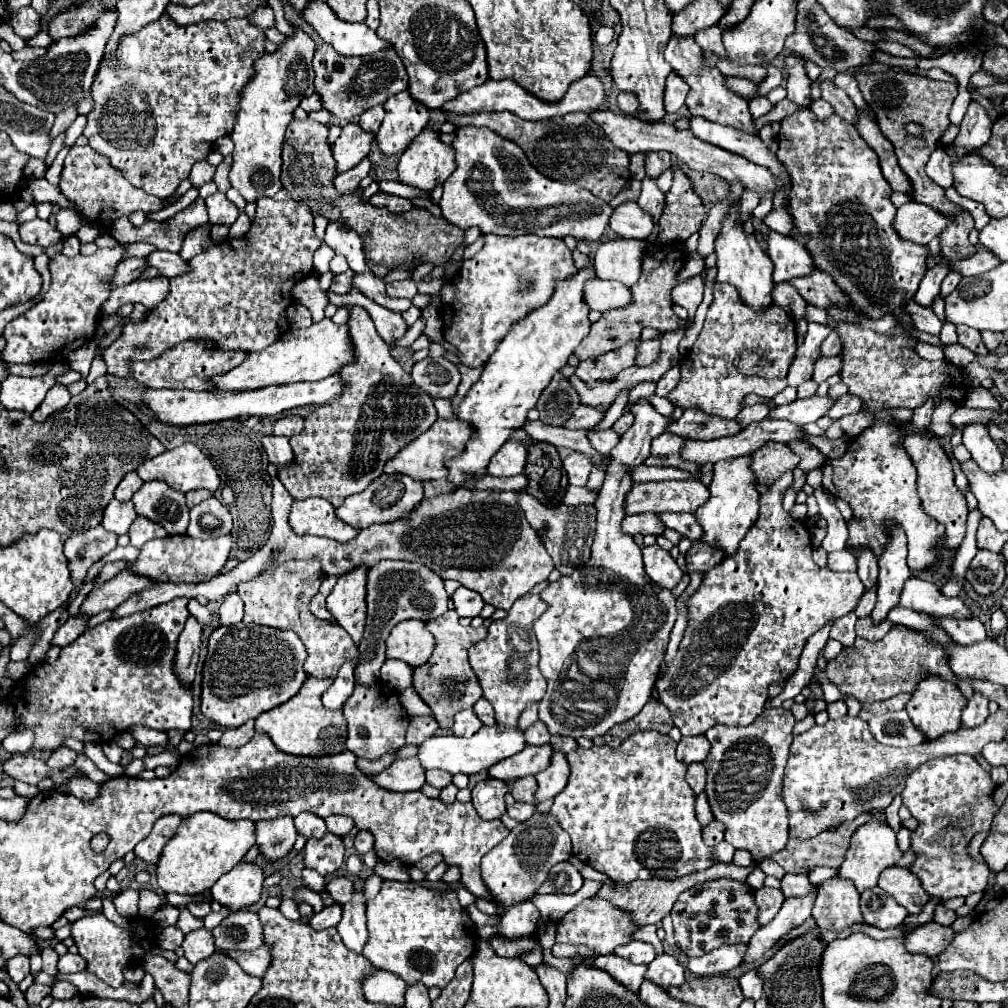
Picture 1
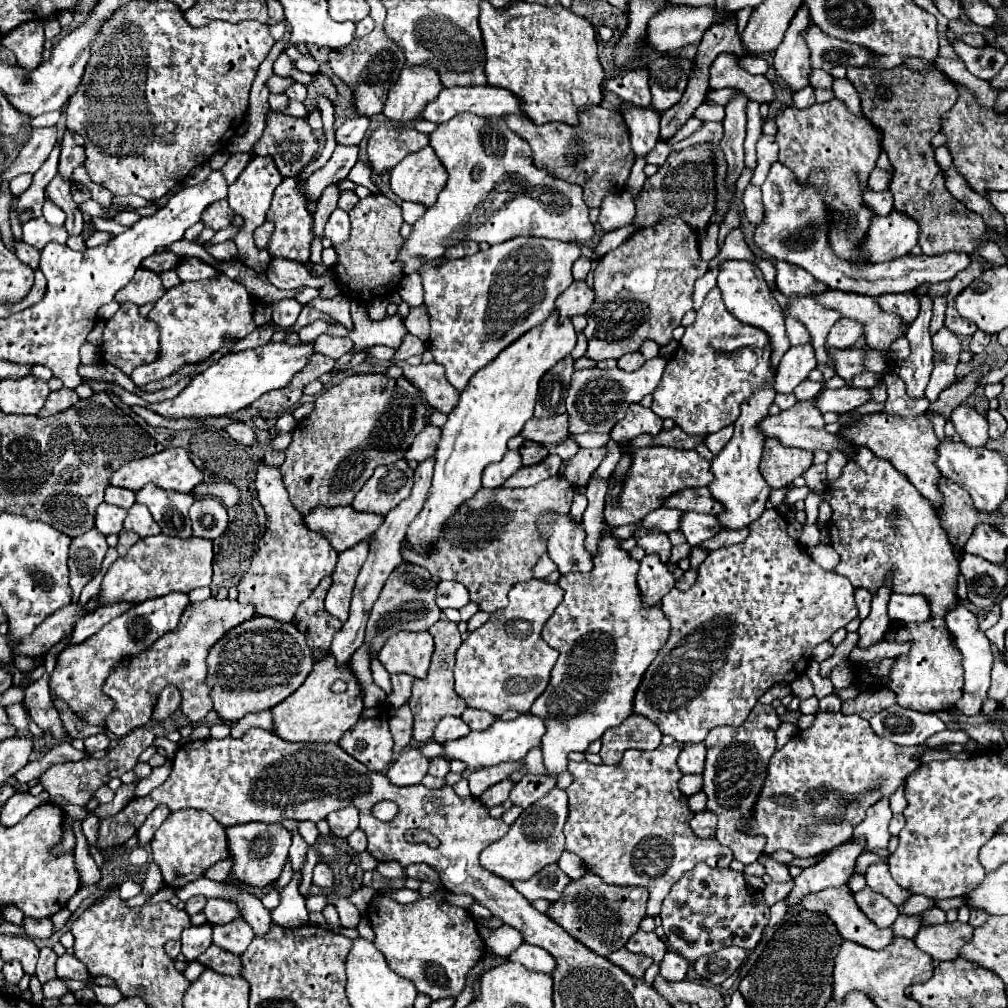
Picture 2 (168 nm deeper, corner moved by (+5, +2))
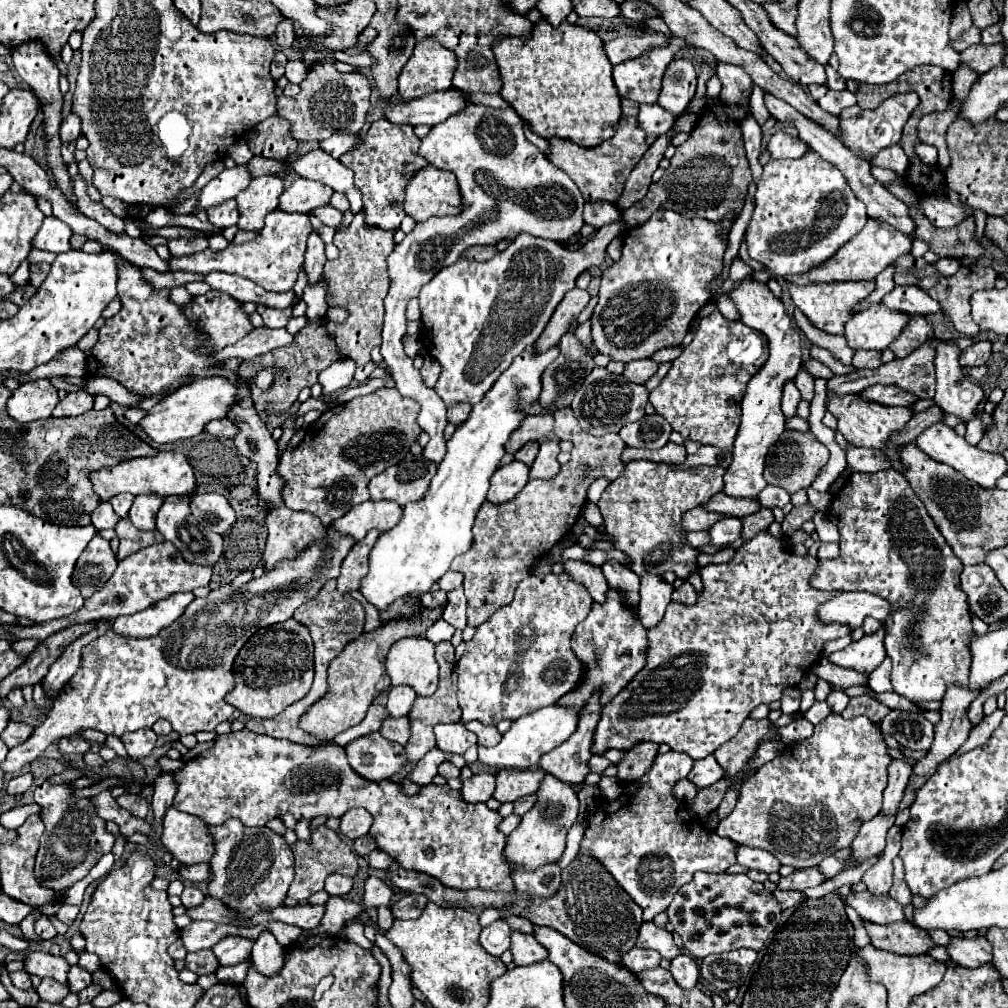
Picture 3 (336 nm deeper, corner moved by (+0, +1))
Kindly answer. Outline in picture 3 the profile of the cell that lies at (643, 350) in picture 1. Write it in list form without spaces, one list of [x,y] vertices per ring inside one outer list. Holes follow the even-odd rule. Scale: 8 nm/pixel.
[[[635,360],[635,362],[627,362],[625,364],[625,378],[631,382],[639,382],[645,384],[655,372],[657,372],[657,362],[653,360]]]

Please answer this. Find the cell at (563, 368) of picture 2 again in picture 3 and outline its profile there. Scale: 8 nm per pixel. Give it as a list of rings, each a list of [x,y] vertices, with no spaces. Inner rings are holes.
[[[571,332],[561,338],[559,350],[561,354],[543,372],[543,392],[539,398],[541,406],[555,406],[555,410],[571,406],[575,390],[579,390],[587,374],[595,368],[593,356],[585,352]]]

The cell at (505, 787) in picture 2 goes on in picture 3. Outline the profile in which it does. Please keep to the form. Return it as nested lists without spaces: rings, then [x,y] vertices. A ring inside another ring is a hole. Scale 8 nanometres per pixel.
[[[499,770],[493,798],[499,802],[515,802],[521,796],[537,792],[543,776],[543,770]]]

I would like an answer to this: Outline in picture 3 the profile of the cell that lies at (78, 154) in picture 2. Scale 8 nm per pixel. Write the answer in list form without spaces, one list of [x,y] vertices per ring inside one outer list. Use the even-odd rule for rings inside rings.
[[[69,114],[61,124],[61,142],[75,142],[81,136],[81,120]]]

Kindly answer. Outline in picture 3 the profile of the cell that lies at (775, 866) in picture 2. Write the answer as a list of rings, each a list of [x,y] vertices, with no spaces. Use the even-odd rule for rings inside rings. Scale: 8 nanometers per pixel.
[[[739,846],[737,848],[737,862],[741,866],[761,870],[765,874],[779,872],[779,868],[781,868],[781,862],[777,858],[773,858],[773,854],[769,854],[765,850],[759,850],[759,848],[749,848],[749,846]]]

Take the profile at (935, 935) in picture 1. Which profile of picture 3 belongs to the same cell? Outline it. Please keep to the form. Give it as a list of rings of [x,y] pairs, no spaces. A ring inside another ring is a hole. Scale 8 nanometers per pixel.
[[[953,936],[945,948],[951,962],[965,968],[975,968],[981,966],[981,962],[991,962],[991,944],[983,936],[975,936],[975,938]]]

